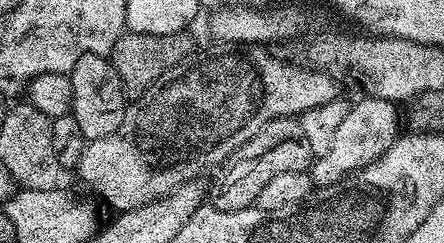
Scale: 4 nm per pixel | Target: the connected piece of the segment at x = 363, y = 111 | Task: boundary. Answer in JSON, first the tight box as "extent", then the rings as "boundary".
{"extent":[310,97,398,187],"boundary":[[[361,97],[361,102],[353,101],[348,107],[342,125],[334,131],[334,140],[330,148],[326,148],[319,155],[320,158],[311,163],[310,173],[312,181],[317,187],[331,186],[348,177],[353,170],[360,170],[377,162],[386,152],[386,148],[398,135],[396,128],[397,103],[387,102],[385,98]]]}

